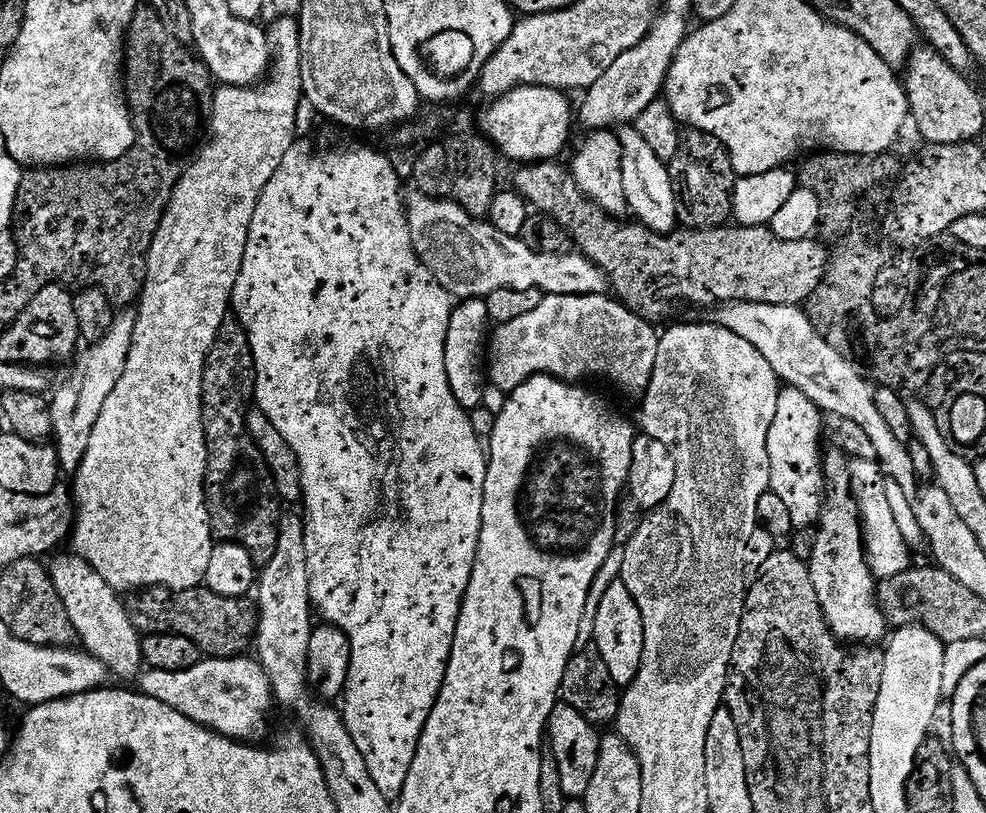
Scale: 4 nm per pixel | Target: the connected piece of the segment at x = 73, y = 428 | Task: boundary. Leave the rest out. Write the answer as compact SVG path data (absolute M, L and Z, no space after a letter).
M117 311L109 332L102 339L89 343L88 349L85 347L79 353L80 365L73 370L72 377L57 390L56 397L51 397L54 447L56 456L60 459L60 467L65 473L75 473L79 468L86 454L86 446L90 446L90 434L94 434L94 422L98 422L98 414L102 414L106 398L110 398L114 386L118 386L122 370L126 370L126 358L130 358L137 319L135 311Z

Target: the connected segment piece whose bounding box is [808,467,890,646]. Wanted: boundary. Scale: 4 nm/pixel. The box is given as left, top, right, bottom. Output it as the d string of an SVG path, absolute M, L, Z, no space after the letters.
M828 468L826 472L826 488L828 492L826 492L826 499L823 501L820 514L818 517L818 525L820 524L820 529L816 532L816 541L812 544L812 560L810 559L810 563L808 564L808 569L810 570L810 574L812 575L812 581L814 582L814 586L816 587L816 593L818 594L818 598L820 599L820 605L824 607L824 620L828 623L828 628L831 629L833 636L836 637L837 640L841 642L851 642L856 646L876 646L889 635L890 625L888 623L887 617L884 616L884 609L881 608L880 602L878 599L878 580L877 577L873 575L872 566L868 561L868 554L866 551L866 545L864 543L864 526L860 523L860 505L856 502L856 497L851 489L853 482L853 477L848 476L848 472L844 468Z

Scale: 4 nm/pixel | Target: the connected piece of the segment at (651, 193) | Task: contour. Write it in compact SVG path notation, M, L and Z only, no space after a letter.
M623 125L618 132L623 154L624 190L631 211L641 223L664 235L677 229L678 210L682 208L675 177L665 161L656 156L637 127Z

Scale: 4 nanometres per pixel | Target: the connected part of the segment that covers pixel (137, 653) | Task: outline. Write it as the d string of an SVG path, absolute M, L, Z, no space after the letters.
M75 554L67 555L53 555L53 560L47 561L46 567L66 606L66 612L70 614L83 651L98 658L108 667L109 673L116 675L117 672L120 676L139 677L146 664L144 641L142 632L136 629L137 621L129 605L120 601L121 593L113 588L110 582L106 582L106 578L102 578L102 574L98 574L98 570L90 566L90 562Z

